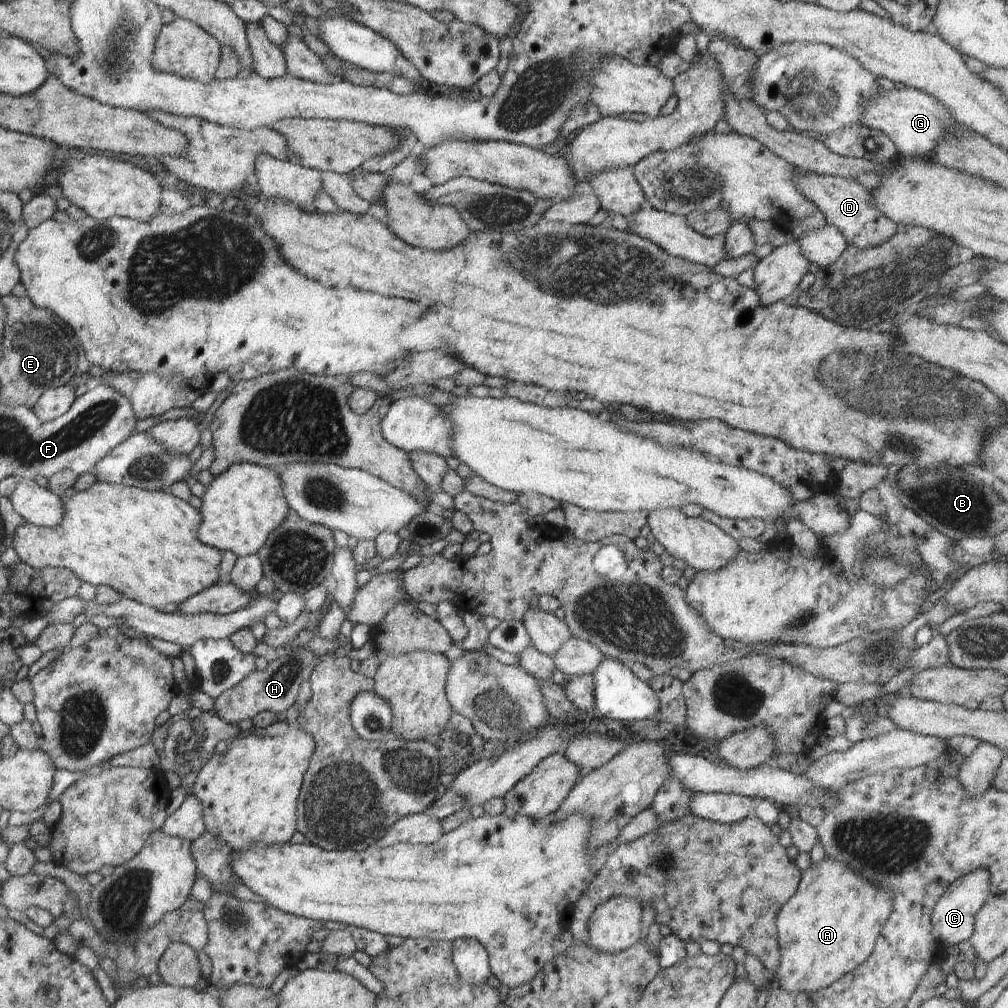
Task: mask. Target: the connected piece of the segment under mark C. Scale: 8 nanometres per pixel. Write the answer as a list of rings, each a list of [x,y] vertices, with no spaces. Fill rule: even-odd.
[[[978,869],[957,878],[946,889],[946,892],[938,899],[933,908],[931,921],[933,924],[933,935],[936,941],[942,944],[957,945],[963,940],[970,940],[975,929],[975,916],[984,903],[990,898],[990,877],[986,869]]]

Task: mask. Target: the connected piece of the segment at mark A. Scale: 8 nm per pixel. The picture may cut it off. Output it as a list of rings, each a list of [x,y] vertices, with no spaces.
[[[828,856],[819,863],[811,864],[801,873],[794,896],[781,908],[776,917],[781,961],[774,980],[787,991],[805,992],[807,996],[836,982],[846,973],[860,966],[872,954],[874,945],[879,942],[883,925],[892,912],[892,907],[891,888],[867,881],[861,872],[850,868],[848,864]]]

